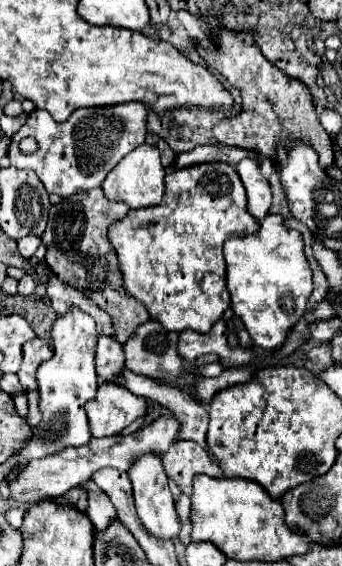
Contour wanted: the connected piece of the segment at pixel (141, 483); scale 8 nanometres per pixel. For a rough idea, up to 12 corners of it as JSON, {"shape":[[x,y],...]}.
{"shape":[[158,453],[128,469],[148,533],[176,541],[180,523]]}

